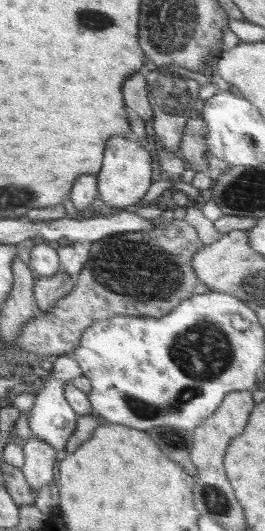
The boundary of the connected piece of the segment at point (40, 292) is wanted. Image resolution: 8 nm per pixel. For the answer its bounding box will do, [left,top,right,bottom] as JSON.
[35,272,76,313]

